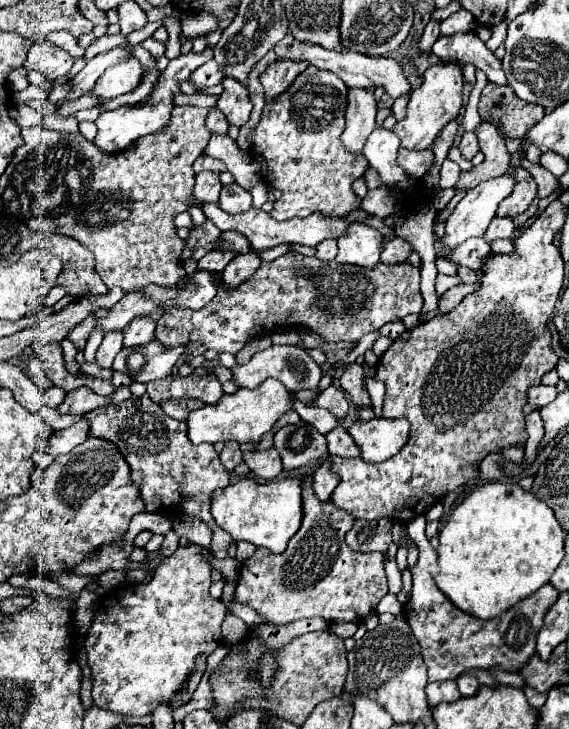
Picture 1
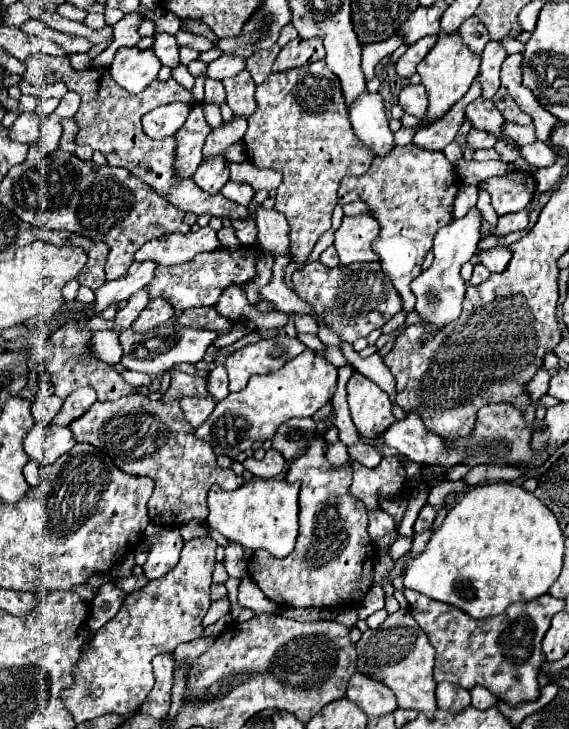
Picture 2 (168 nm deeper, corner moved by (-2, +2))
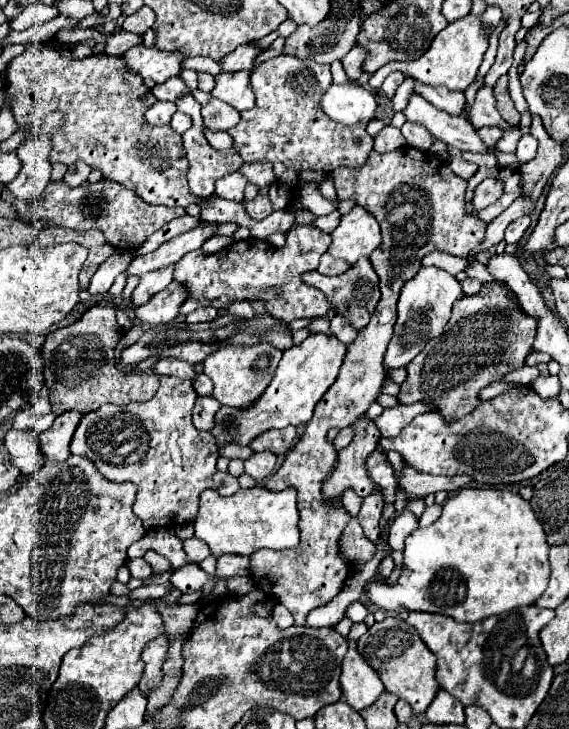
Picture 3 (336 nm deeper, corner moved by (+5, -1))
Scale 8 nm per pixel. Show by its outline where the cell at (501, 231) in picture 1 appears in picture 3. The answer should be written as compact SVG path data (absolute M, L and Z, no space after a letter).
M529 215L515 219L515 221L507 227L507 231L505 231L505 243L507 243L507 245L511 245L511 243L519 243L519 239L525 235L525 231L527 231L529 225L531 225Z

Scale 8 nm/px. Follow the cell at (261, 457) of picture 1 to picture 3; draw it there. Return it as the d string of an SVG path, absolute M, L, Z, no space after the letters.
M271 451L255 453L245 461L245 473L257 481L263 481L275 471L275 461L277 461L277 457Z

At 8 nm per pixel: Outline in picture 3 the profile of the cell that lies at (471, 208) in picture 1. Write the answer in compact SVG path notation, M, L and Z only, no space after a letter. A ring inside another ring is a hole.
M425 267L421 269L411 281L407 281L401 289L401 297L397 303L397 323L395 323L395 333L393 339L389 341L389 347L385 351L383 367L385 367L385 381L391 381L391 371L399 367L407 367L415 355L423 351L427 341L443 333L443 327L447 325L451 317L451 307L453 303L461 297L461 283L449 275L443 269L437 267ZM403 335L409 335L411 341L403 341Z

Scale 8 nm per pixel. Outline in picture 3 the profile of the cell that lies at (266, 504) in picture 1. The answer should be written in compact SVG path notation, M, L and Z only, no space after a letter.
M263 485L253 487L253 489L239 489L231 497L221 497L217 491L207 489L201 493L201 503L199 503L199 513L195 517L195 537L205 541L209 545L209 551L213 557L221 555L251 555L257 549L289 549L299 545L299 513L297 513L297 491L295 489L285 489L279 493L273 493L265 489Z

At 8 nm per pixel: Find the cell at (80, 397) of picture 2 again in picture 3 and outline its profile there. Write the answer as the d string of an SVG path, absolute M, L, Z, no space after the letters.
M69 411L65 415L59 415L51 429L37 435L39 451L41 451L41 455L45 459L49 459L49 461L65 461L71 455L69 453L71 437L73 437L81 417L83 415L77 413L77 411Z

